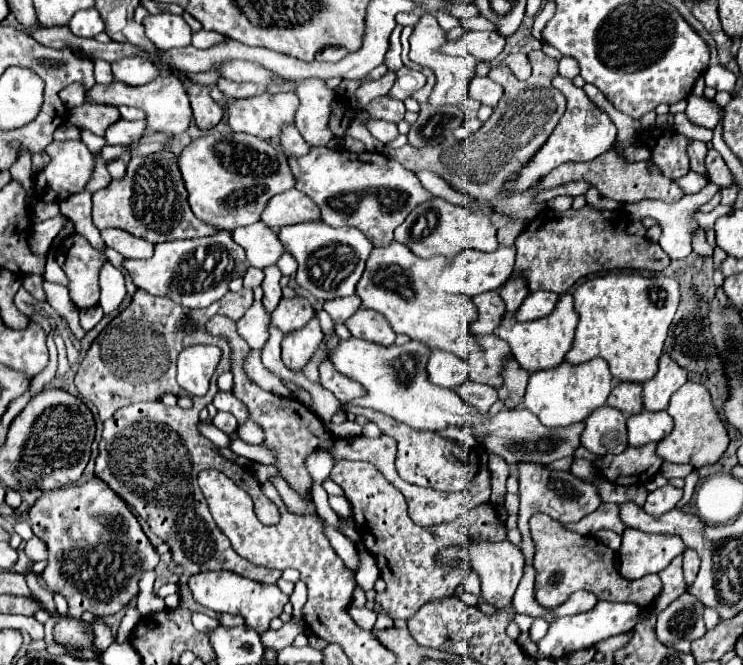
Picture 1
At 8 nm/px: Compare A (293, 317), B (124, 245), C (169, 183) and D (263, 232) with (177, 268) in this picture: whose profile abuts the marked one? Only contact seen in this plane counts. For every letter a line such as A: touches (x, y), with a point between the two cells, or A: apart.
A: apart
B: touches (142, 259)
C: touches (188, 238)
D: touches (240, 247)

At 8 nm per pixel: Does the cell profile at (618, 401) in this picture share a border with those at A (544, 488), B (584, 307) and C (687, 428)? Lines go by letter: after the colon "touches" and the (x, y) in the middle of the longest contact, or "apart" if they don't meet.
A: apart
B: touches (629, 381)
C: apart

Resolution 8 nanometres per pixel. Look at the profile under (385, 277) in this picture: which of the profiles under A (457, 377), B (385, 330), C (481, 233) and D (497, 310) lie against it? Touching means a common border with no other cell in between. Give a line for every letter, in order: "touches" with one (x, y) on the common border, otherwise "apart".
A: touches (450, 352)
B: touches (383, 316)
C: touches (417, 255)
D: touches (477, 310)

